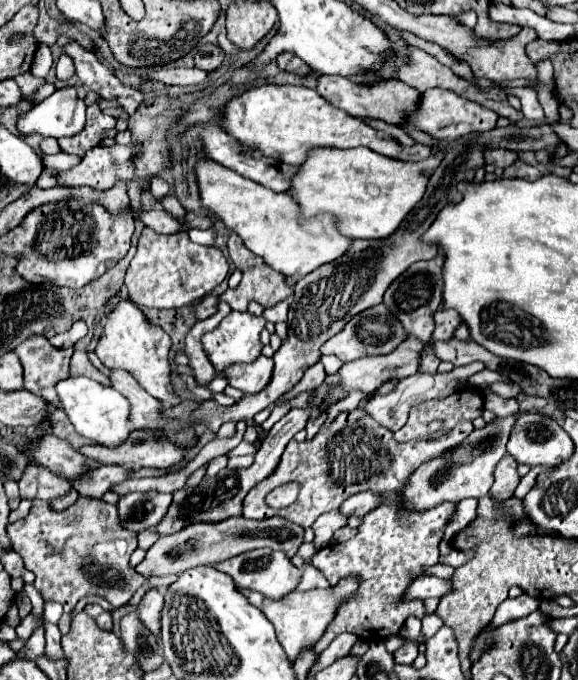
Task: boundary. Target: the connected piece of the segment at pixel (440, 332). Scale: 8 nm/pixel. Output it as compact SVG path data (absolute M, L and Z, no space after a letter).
M442 305L434 314L434 322L436 322L436 330L432 334L434 340L446 340L446 338L454 338L454 332L460 324L460 318L454 310L442 310Z

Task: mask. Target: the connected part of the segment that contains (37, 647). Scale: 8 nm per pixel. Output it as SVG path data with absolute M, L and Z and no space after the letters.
M36 626L36 630L32 632L32 636L28 638L26 650L22 650L20 656L34 660L34 658L40 656L42 652L44 652L44 628L42 628L42 626Z

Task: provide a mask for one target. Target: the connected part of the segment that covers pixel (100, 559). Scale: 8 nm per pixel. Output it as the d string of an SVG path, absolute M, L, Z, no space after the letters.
M80 496L78 502L74 502L70 508L66 508L62 512L52 510L50 502L32 500L32 508L30 508L28 516L18 520L18 522L8 524L8 534L12 538L14 550L22 556L24 566L34 572L34 576L36 576L34 586L42 594L44 602L54 600L54 602L60 602L64 606L66 614L58 622L58 628L62 634L66 634L70 630L70 622L72 622L70 612L74 610L78 600L82 600L84 596L94 594L94 596L106 598L114 608L120 608L120 606L128 604L132 594L146 582L144 576L140 576L136 570L132 570L128 566L130 554L136 550L138 532L126 530L118 518L118 508L114 504L104 502L104 500Z

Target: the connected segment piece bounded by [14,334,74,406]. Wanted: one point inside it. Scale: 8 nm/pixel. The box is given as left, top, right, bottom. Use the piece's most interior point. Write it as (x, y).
(44, 365)

